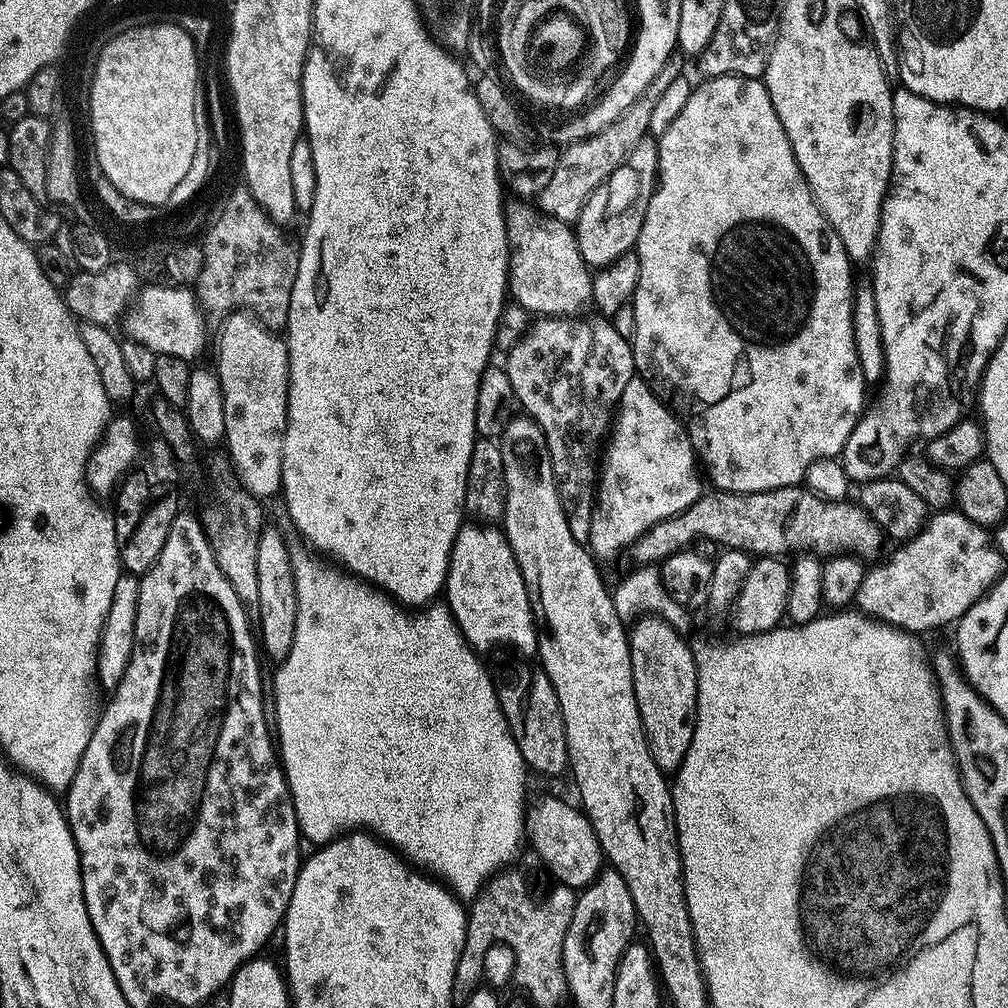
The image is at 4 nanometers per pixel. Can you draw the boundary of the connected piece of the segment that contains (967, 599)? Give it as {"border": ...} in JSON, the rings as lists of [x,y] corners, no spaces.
{"border":[[[958,510],[935,513],[919,535],[905,541],[892,559],[865,573],[856,595],[857,607],[867,615],[914,634],[934,628],[941,622],[955,623],[1005,573],[1005,555],[993,543],[985,527],[979,526]]]}

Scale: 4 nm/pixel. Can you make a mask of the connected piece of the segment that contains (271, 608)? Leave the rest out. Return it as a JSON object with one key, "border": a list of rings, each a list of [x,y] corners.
{"border":[[[268,526],[261,531],[256,569],[260,611],[258,640],[262,645],[263,655],[265,652],[273,660],[273,665],[279,666],[290,654],[290,646],[294,642],[294,630],[298,622],[298,594],[294,586],[290,547],[288,548],[278,529]]]}

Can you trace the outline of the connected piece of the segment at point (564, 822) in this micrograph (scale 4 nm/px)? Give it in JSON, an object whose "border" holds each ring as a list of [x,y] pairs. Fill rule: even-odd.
{"border":[[[544,800],[536,808],[536,813],[530,816],[530,840],[536,847],[544,864],[552,868],[559,883],[568,888],[583,890],[588,887],[602,871],[605,863],[604,853],[594,834],[587,815],[575,803],[567,804],[564,800]]]}

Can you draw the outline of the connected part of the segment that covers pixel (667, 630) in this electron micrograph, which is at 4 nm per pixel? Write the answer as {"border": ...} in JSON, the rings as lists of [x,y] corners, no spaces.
{"border":[[[647,615],[630,628],[632,677],[638,714],[642,718],[650,754],[665,774],[679,772],[694,738],[697,657],[688,649],[686,641],[659,616]]]}

